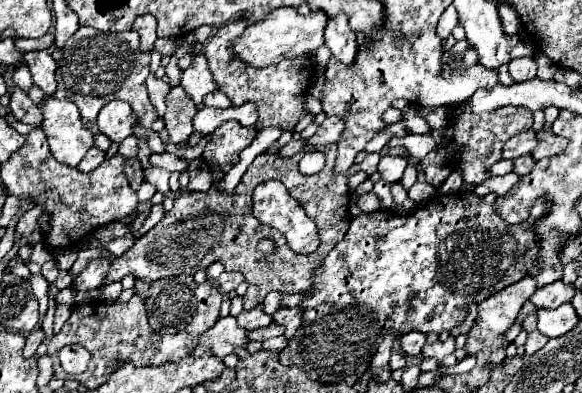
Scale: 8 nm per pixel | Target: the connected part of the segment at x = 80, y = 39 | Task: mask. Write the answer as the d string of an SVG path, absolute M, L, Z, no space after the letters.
M83 26L75 32L71 42L67 42L61 50L52 53L57 62L55 72L57 82L57 98L75 100L81 118L95 122L99 110L111 100L123 100L133 106L137 120L151 128L157 112L149 104L145 78L149 74L149 54L139 50L139 34L135 30L127 32L101 32L89 26Z

